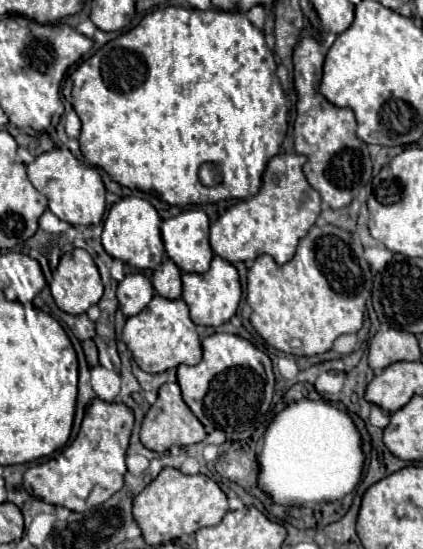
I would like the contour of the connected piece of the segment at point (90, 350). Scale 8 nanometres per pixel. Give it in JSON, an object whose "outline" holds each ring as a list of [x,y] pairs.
{"outline":[[[92,339],[86,340],[82,343],[84,354],[88,365],[94,367],[98,364],[98,351],[97,347]]]}

